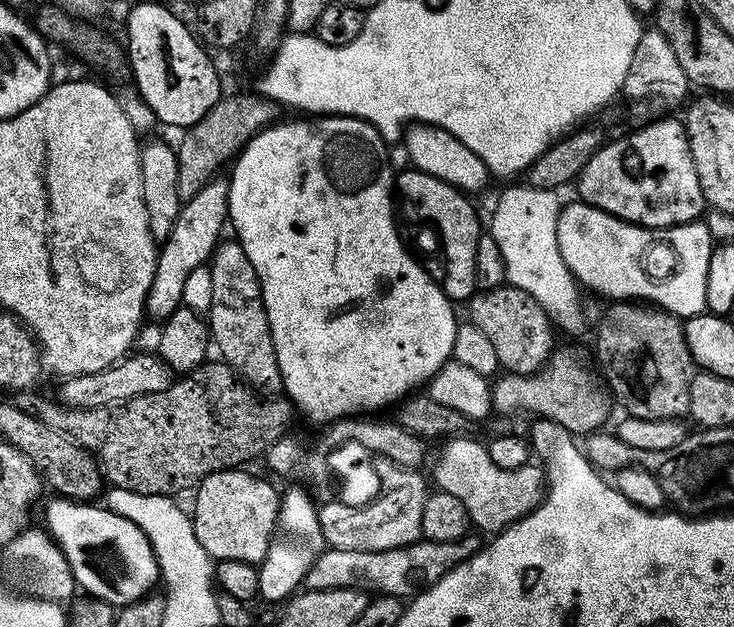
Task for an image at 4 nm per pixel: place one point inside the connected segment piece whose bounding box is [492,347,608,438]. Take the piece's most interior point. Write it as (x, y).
(560, 391)

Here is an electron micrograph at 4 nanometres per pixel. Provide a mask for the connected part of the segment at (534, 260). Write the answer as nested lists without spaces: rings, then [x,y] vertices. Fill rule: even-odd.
[[[525,187],[523,191],[524,196],[502,197],[492,212],[490,235],[494,242],[498,242],[498,250],[502,250],[507,283],[530,294],[530,298],[538,301],[544,311],[554,317],[559,327],[561,324],[566,331],[576,332],[583,326],[584,316],[580,313],[578,281],[558,250],[558,218],[562,200],[551,188]]]

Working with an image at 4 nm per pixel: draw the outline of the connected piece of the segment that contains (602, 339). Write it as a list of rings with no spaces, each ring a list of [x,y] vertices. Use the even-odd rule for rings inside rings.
[[[616,302],[604,312],[596,328],[596,360],[604,371],[608,388],[620,399],[627,415],[643,420],[679,420],[690,410],[690,382],[694,365],[686,346],[681,317],[644,302]]]

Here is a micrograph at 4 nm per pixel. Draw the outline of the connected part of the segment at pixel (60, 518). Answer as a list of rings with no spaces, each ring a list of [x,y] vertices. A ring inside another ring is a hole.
[[[52,498],[48,504],[47,531],[66,554],[66,562],[70,562],[77,585],[89,597],[113,606],[143,600],[161,579],[160,563],[156,560],[148,535],[134,522],[111,512],[106,506],[96,506],[92,502]]]

